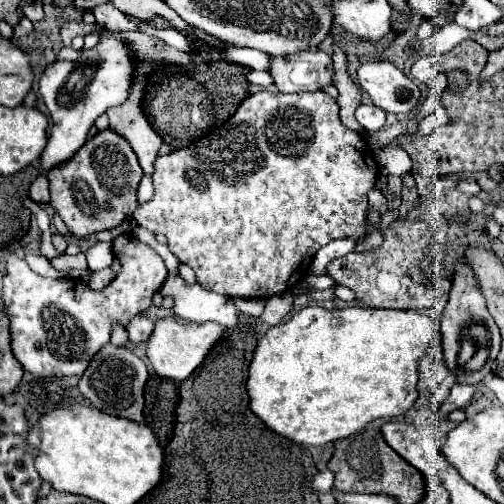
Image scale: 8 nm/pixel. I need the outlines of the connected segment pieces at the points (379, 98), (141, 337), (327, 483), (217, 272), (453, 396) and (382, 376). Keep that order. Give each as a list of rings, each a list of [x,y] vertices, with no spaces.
[[[361,61],[357,79],[371,101],[387,113],[409,113],[417,105],[419,89],[391,61]]]
[[[137,315],[127,323],[125,329],[133,343],[143,343],[149,339],[149,333],[153,333],[153,321],[147,319],[145,315]]]
[[[331,469],[321,471],[321,473],[315,477],[315,491],[317,491],[317,493],[329,491],[329,489],[333,487],[333,481],[335,481],[335,473],[333,473]]]
[[[257,91],[257,93],[249,93],[239,103],[237,111],[225,123],[213,127],[205,137],[199,137],[189,147],[183,147],[183,149],[177,149],[169,155],[157,157],[155,173],[153,173],[153,187],[155,187],[153,199],[145,205],[139,205],[133,211],[133,219],[137,221],[137,225],[141,225],[153,233],[163,233],[169,241],[171,253],[179,261],[191,265],[197,275],[197,281],[205,281],[205,285],[209,285],[209,289],[213,289],[215,293],[221,293],[227,297],[245,297],[245,299],[273,297],[277,293],[289,291],[293,285],[303,281],[303,277],[309,271],[311,259],[323,245],[327,245],[333,239],[351,239],[351,237],[361,237],[361,233],[365,233],[367,193],[373,189],[377,173],[379,173],[379,165],[375,161],[371,147],[359,133],[341,125],[339,109],[337,109],[337,103],[333,97],[329,97],[323,91],[295,93],[295,95]]]
[[[455,383],[453,387],[451,387],[451,393],[449,393],[449,397],[445,399],[445,403],[443,403],[443,407],[441,407],[441,417],[447,417],[453,409],[457,409],[457,407],[465,407],[467,405],[467,401],[473,397],[473,387],[471,385],[461,385],[461,383]]]
[[[303,307],[289,321],[269,327],[253,351],[247,393],[249,409],[275,433],[297,441],[299,445],[327,445],[361,431],[379,417],[403,415],[417,399],[417,365],[427,353],[435,325],[419,311],[399,309],[325,309]]]

